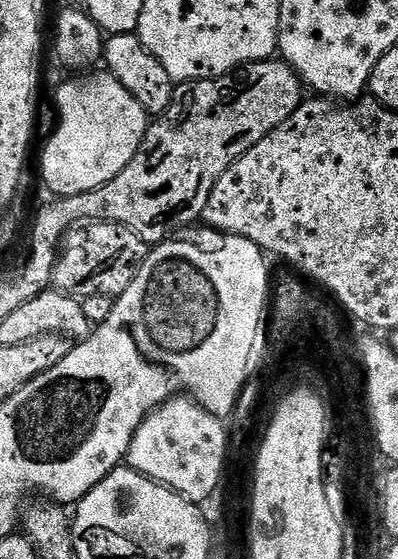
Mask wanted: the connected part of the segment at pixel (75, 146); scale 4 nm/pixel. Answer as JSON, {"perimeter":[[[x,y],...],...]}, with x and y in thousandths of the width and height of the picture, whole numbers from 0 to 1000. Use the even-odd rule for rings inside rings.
{"perimeter":[[[231,125],[219,132],[191,132],[183,143],[163,141],[138,159],[141,168],[141,231],[101,279],[101,315],[111,329],[133,345],[133,352],[216,347],[226,340],[246,340],[246,333],[266,333],[276,318],[296,318],[317,297],[327,297],[327,283],[347,275],[347,261],[357,261],[362,243],[377,227],[372,199],[266,125]]]}

